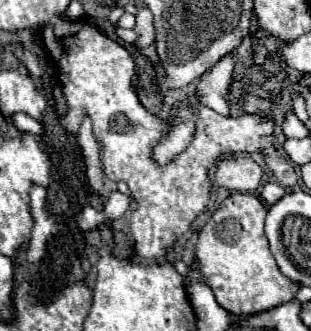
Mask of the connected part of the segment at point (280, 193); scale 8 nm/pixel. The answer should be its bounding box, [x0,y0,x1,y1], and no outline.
[261,182,285,204]

